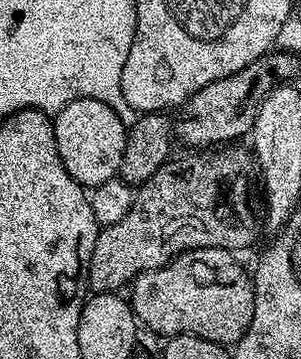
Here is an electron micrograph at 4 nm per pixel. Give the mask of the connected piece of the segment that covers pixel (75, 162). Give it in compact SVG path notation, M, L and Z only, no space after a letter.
M78 98L70 102L61 112L55 113L54 142L62 158L62 166L85 189L91 190L118 176L122 166L122 154L126 150L128 128L118 114L106 102L94 98Z

